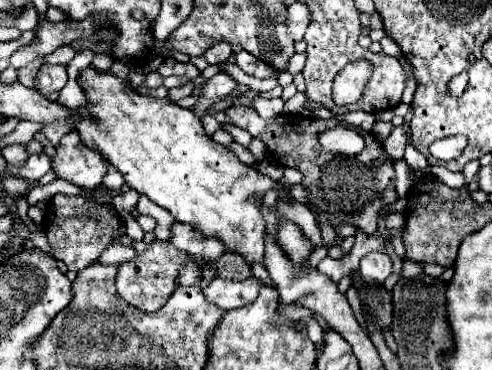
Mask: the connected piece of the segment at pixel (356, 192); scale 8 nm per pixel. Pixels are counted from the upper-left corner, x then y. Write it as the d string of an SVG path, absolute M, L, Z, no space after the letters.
M235 104L225 114L233 120L235 126L247 130L253 138L259 138L265 142L269 154L279 160L281 166L297 168L303 174L303 186L309 190L309 204L317 212L319 224L333 224L333 228L341 224L351 224L357 230L365 234L373 234L377 230L377 216L379 210L387 204L397 202L395 192L395 170L391 164L379 164L373 166L375 158L383 156L383 148L379 142L363 132L361 128L355 128L363 140L365 148L359 154L347 156L347 154L335 154L329 150L323 150L319 144L319 134L325 130L331 130L337 126L337 118L331 120L317 120L301 114L281 114L273 120L263 120L253 108Z

